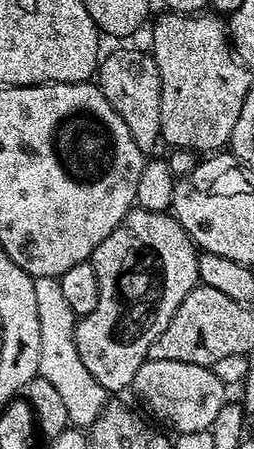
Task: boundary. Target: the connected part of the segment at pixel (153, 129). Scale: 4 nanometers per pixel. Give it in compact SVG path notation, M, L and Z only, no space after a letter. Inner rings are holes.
M116 49L105 56L98 66L98 84L102 95L110 99L110 107L122 115L122 123L134 135L134 143L145 151L151 151L161 140L162 83L158 79L158 67L151 52L140 49Z

